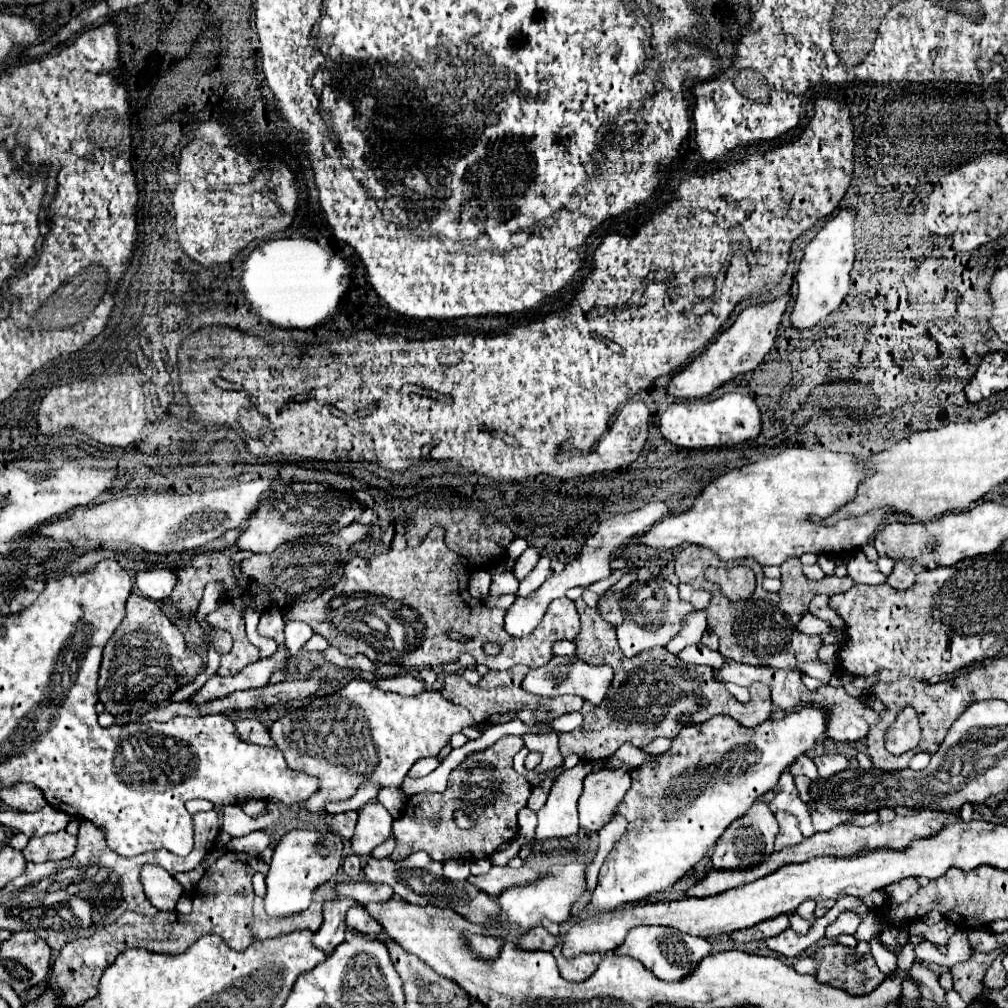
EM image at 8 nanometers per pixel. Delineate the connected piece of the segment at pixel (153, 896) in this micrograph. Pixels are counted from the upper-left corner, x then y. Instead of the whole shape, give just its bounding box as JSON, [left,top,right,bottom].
[140,864,184,912]

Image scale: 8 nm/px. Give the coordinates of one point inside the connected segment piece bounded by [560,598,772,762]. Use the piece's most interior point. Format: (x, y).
(653, 694)

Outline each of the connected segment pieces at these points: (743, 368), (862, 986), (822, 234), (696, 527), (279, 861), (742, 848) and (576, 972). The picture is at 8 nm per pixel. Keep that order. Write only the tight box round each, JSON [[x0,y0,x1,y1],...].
[[666,296,788,400],[812,944,884,996],[790,208,854,330],[638,448,888,566],[266,830,343,916],[712,800,778,870],[552,944,602,982]]

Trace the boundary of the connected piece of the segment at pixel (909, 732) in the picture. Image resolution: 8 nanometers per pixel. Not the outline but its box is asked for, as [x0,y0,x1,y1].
[886,709,920,756]

